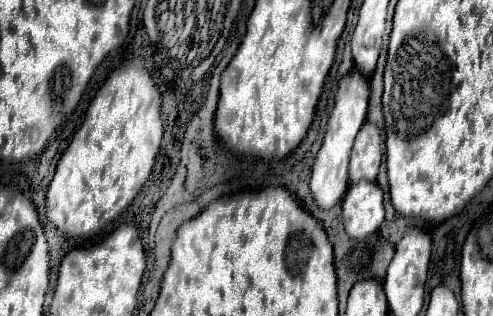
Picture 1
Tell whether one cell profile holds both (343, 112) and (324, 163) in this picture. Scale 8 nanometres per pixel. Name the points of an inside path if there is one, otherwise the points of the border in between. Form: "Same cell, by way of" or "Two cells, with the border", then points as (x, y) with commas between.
Same cell, by way of (340, 138)

